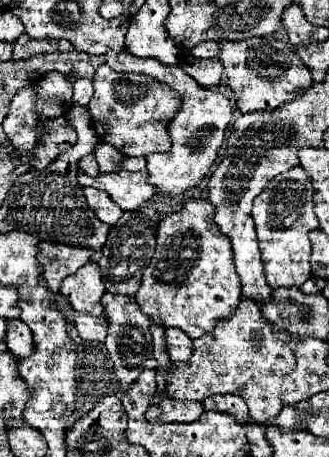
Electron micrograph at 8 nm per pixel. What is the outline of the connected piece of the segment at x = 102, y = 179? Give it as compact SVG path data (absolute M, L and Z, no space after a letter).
M78 167L78 183L82 187L96 187L100 191L106 191L122 211L138 209L156 193L146 177L146 171L130 173L124 169L118 173L102 173L98 177L90 177Z

